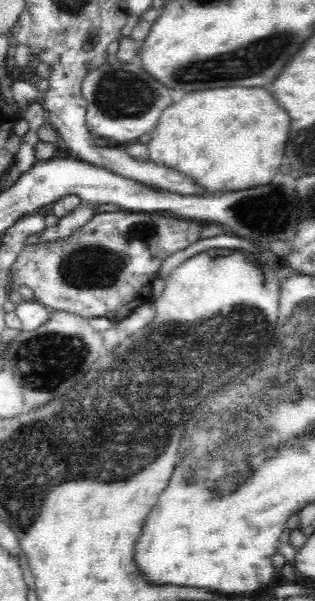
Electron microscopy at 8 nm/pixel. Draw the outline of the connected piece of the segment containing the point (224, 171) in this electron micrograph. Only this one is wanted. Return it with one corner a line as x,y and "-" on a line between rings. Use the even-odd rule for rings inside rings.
229,87
197,91
185,95
181,103
167,107
159,116
157,125
151,131
151,139
146,143
148,159
188,175
205,194
244,190
269,183
273,175
277,175
283,159
287,129
289,119
285,111
281,111
281,107
277,107
271,95
263,89

